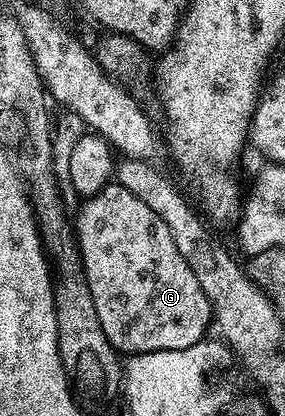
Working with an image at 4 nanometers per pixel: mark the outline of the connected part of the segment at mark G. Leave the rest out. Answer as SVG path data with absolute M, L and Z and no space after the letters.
M116 183L105 185L93 197L86 197L80 202L81 210L75 217L75 236L81 251L81 263L85 266L85 278L103 327L103 335L112 343L121 355L150 353L151 351L171 351L186 349L198 345L211 329L213 304L207 299L195 271L187 267L183 255L167 231L167 223L139 199L131 195L127 187Z

